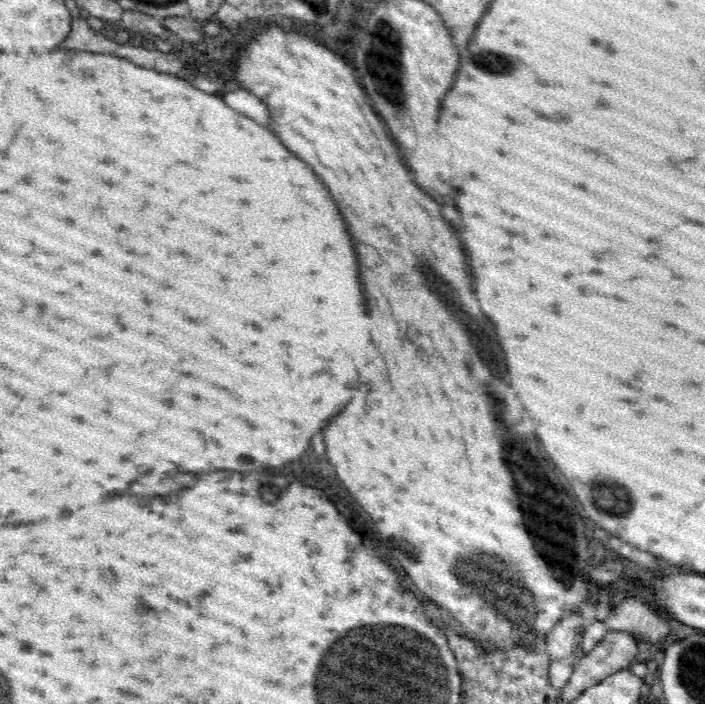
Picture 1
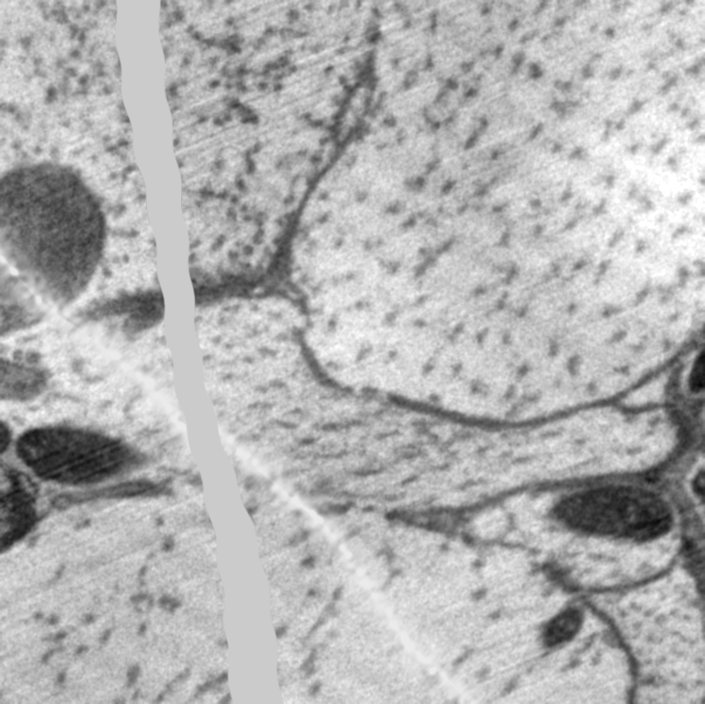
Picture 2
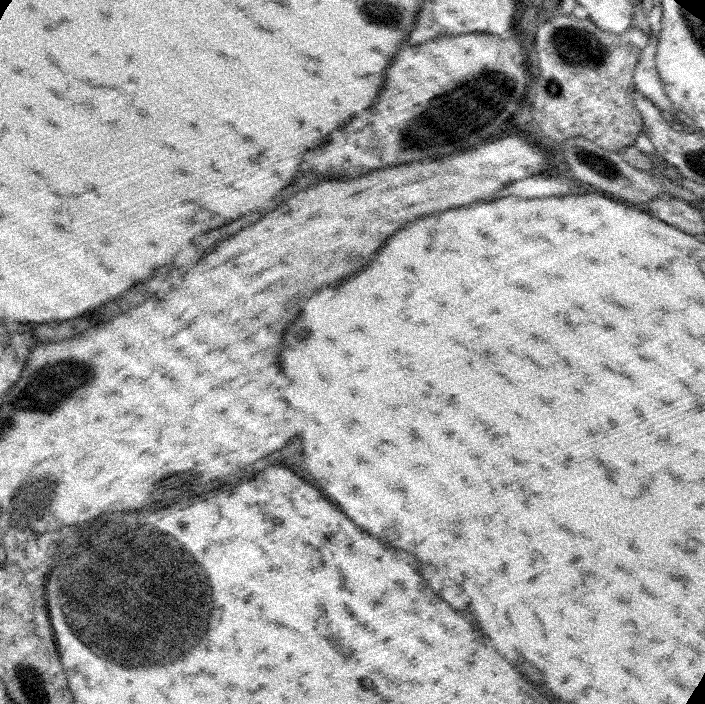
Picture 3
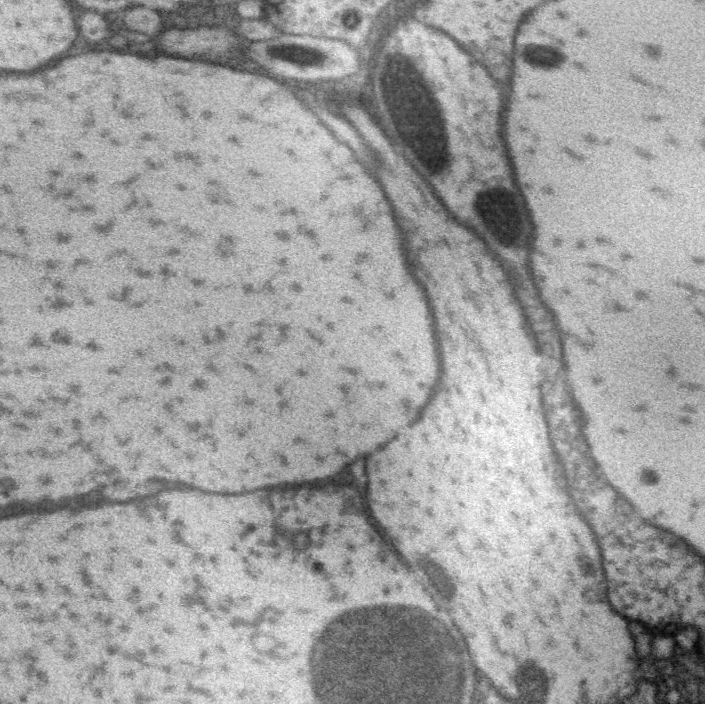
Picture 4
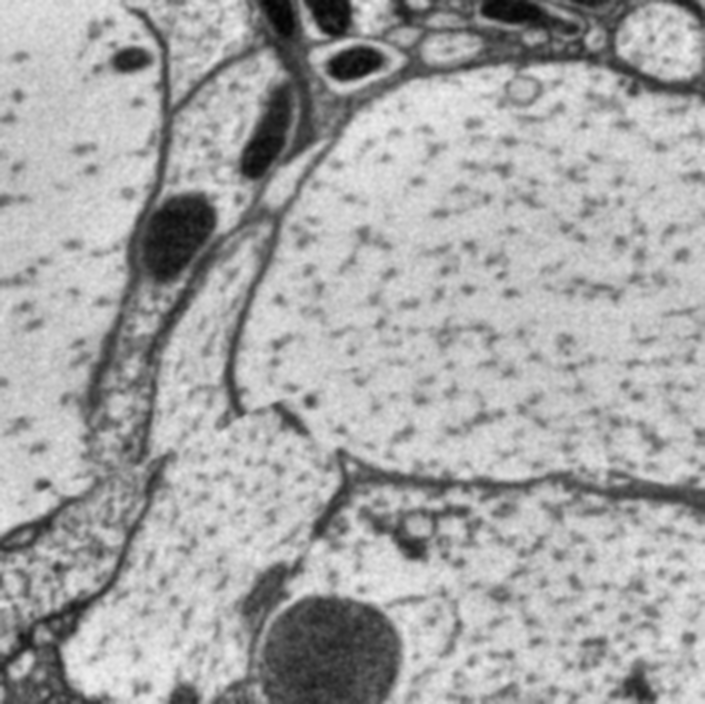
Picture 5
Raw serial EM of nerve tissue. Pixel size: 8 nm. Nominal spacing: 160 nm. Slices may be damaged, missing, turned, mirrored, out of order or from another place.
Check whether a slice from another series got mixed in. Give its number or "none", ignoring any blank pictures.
none

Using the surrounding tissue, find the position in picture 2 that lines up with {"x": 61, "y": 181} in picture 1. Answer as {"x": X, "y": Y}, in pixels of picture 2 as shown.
{"x": 655, "y": 172}

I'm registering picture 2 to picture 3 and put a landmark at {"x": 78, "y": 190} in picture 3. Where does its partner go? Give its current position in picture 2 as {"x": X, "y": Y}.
{"x": 161, "y": 620}

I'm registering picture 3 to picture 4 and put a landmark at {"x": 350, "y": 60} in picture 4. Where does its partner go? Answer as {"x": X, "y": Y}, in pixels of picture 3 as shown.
{"x": 525, "y": 116}

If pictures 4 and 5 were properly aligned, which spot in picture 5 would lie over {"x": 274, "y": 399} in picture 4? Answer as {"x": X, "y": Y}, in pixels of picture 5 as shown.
{"x": 446, "y": 391}

